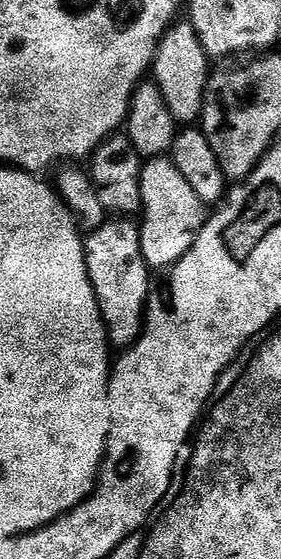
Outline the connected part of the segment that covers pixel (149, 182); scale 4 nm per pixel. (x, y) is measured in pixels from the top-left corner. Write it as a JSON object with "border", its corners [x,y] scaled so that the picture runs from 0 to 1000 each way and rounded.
{"border":[[[598,281],[530,284],[502,297],[498,336],[505,338],[505,360],[512,361],[505,372],[512,394],[495,394],[491,399],[505,460],[527,469],[530,479],[584,478],[580,481],[605,481],[633,465],[662,460],[662,453],[690,438],[705,417],[726,408],[733,367],[705,352],[705,345],[690,345],[690,338],[676,338],[662,317],[648,317],[648,309],[633,309],[633,302],[612,293],[609,283]]]}

